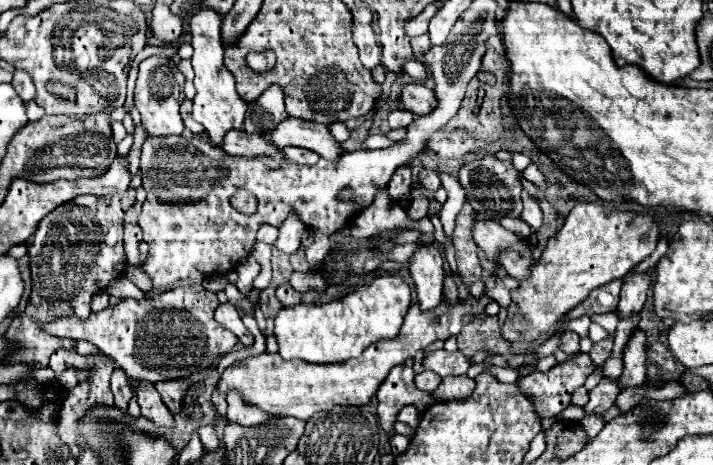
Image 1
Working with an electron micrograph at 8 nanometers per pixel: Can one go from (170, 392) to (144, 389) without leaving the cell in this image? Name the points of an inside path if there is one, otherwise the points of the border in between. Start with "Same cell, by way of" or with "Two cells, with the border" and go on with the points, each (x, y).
Two cells, with the border (154, 385), (168, 411), (171, 411), (172, 415), (174, 415)

